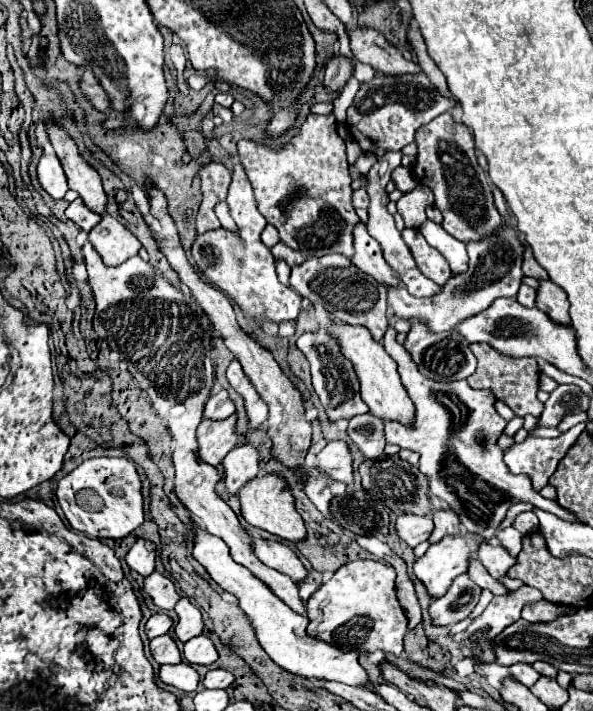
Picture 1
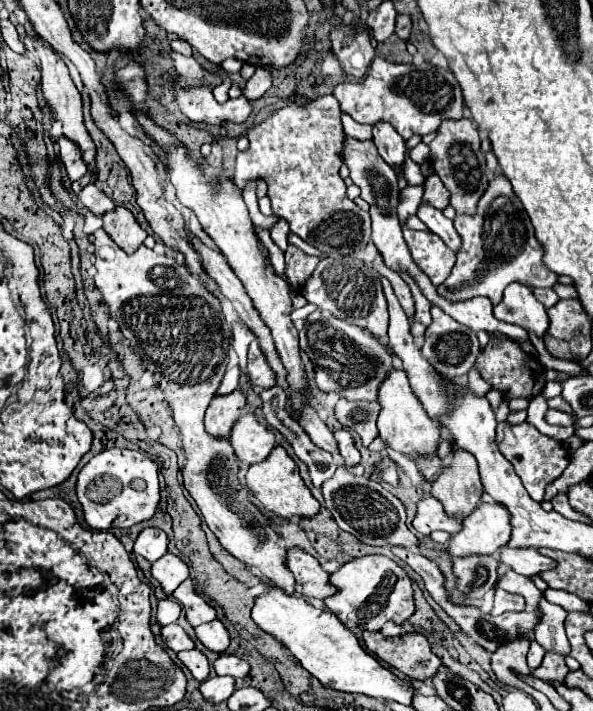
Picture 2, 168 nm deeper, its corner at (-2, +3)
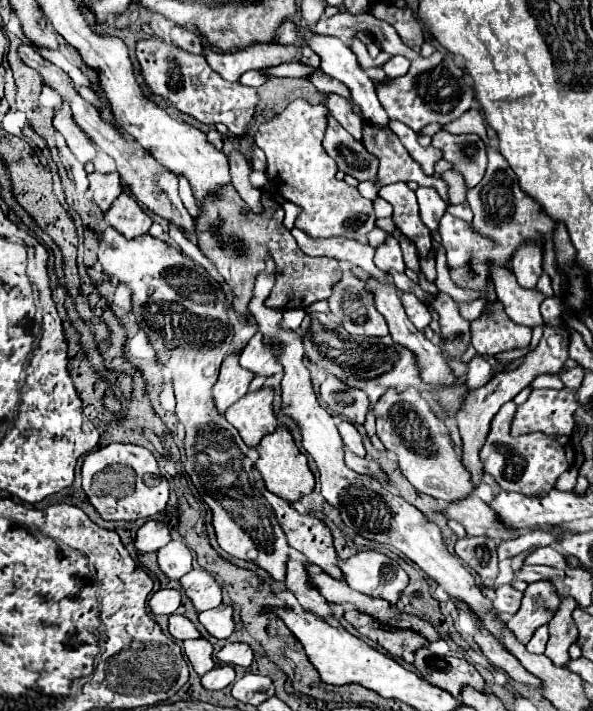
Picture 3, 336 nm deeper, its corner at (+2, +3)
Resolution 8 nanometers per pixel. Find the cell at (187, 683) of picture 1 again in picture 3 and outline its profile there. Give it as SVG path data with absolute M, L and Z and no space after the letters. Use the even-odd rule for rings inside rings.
M203 638L185 640L183 642L183 650L185 650L185 656L189 658L189 664L193 666L193 670L199 676L203 676L205 672L209 672L215 666L213 646L207 640L203 640Z

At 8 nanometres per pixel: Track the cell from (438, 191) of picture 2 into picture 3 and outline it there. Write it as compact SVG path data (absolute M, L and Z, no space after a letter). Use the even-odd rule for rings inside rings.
M449 170L449 172L441 174L441 178L447 182L447 200L449 200L449 204L461 204L461 202L465 202L467 188L465 188L463 176Z

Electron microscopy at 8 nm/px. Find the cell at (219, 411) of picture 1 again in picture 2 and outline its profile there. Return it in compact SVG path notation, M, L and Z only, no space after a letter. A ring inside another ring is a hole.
M239 366L229 368L229 370L225 372L225 376L223 376L221 386L219 386L219 394L231 394L231 392L237 388L237 384L239 384L239 376L241 376Z

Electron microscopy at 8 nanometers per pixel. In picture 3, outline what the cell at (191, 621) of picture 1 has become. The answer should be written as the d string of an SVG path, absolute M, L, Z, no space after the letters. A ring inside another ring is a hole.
M201 568L187 572L179 580L179 584L181 584L183 594L193 602L197 612L213 610L221 604L221 586L213 580L211 574L207 574Z

